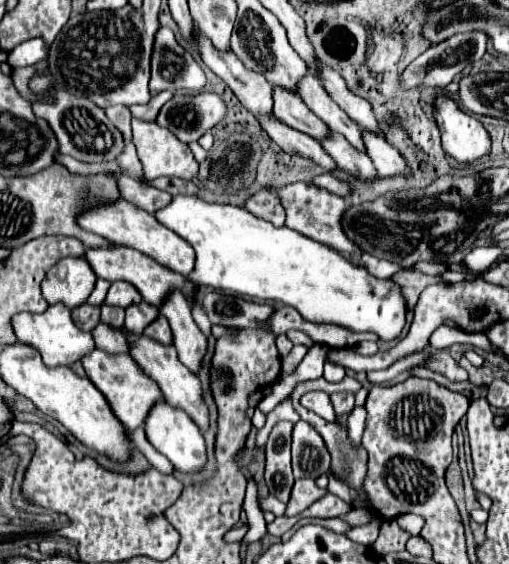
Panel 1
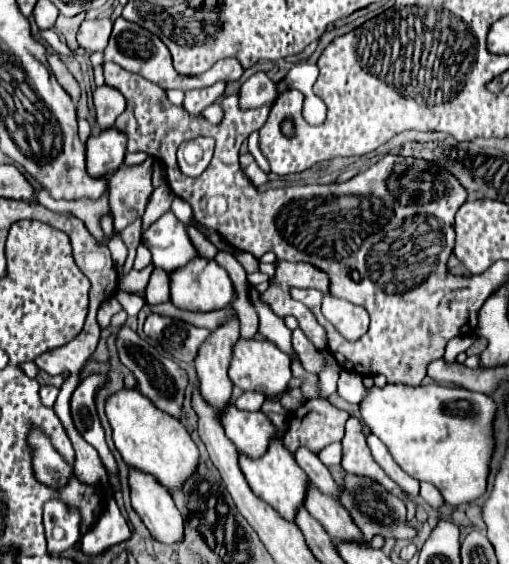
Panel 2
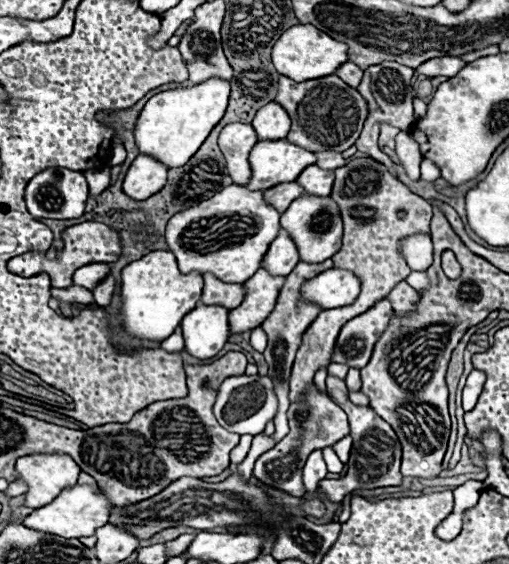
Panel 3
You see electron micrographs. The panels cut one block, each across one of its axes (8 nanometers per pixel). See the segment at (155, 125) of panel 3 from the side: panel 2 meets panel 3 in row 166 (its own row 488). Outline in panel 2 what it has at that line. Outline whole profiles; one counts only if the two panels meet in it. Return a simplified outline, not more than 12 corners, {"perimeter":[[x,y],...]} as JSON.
{"perimeter":[[138,390],[110,394],[104,412],[126,464],[168,490],[198,464],[178,418]]}

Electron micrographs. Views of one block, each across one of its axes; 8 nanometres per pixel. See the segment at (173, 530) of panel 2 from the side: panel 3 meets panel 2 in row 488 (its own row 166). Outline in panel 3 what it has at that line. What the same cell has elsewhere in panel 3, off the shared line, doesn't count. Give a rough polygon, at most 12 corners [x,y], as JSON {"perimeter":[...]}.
{"perimeter":[[140,154],[126,172],[124,192],[146,200],[162,190],[168,168]]}

